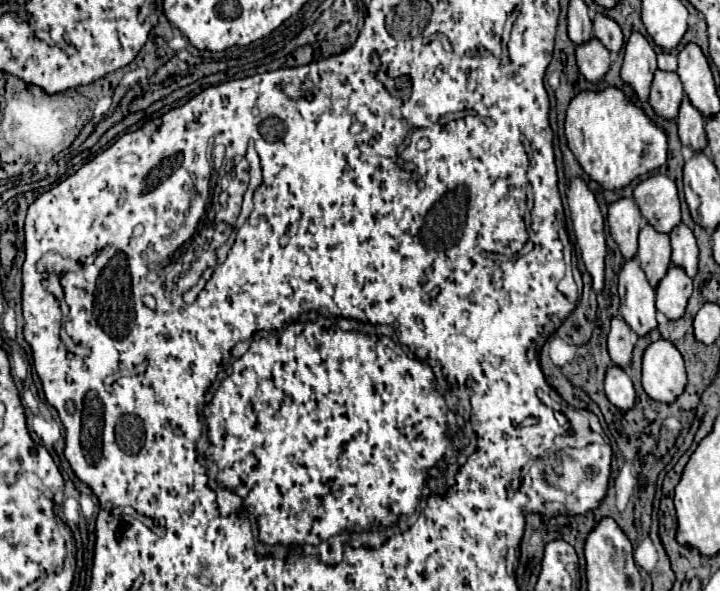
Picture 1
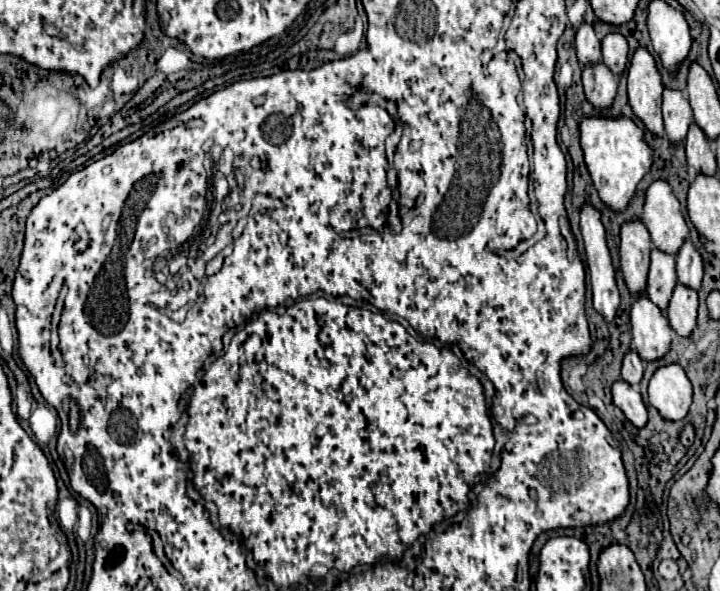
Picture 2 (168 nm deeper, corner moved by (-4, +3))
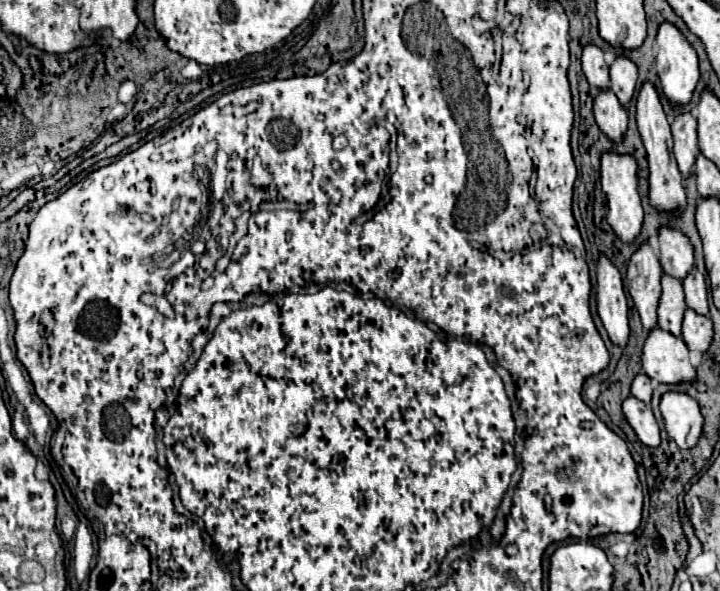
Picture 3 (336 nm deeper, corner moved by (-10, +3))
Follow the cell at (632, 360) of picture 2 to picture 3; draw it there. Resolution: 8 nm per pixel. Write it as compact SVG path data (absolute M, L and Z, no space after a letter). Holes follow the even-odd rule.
M639 373L639 375L635 377L633 385L631 385L631 395L633 395L635 399L643 401L645 405L649 405L649 403L651 403L651 393L653 393L653 389L651 389L651 379L649 379L647 375Z

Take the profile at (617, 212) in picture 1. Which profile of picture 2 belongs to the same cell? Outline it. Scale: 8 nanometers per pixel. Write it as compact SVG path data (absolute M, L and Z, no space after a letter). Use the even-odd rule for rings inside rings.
M631 219L621 225L621 271L631 295L645 291L649 269L651 237L641 219Z

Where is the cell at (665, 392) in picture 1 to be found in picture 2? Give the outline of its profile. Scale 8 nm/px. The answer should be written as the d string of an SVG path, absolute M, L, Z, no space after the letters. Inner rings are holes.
M677 363L659 367L649 381L649 403L665 419L683 419L691 405L691 393L689 377L685 377L685 369Z

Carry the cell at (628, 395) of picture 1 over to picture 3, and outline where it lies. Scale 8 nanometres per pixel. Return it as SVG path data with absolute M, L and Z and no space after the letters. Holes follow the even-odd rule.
M629 397L623 401L623 413L633 431L637 433L639 441L647 447L659 447L661 437L659 437L659 425L653 417L653 411L649 405L641 403L635 397Z

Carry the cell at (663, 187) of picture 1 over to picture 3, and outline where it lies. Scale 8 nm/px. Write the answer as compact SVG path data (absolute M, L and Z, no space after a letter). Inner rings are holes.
M661 229L659 245L659 261L663 271L675 279L687 277L693 267L693 245L689 239L675 229Z

